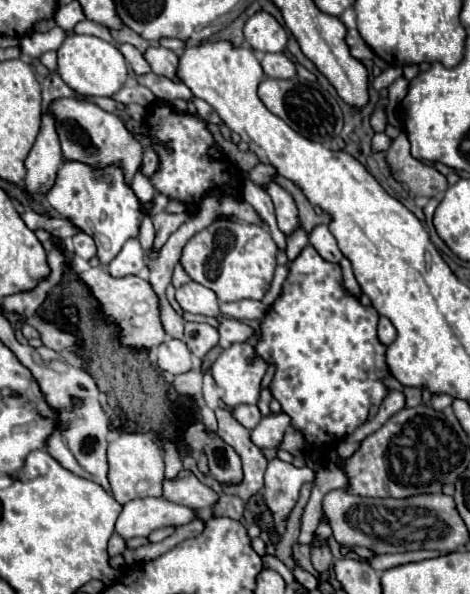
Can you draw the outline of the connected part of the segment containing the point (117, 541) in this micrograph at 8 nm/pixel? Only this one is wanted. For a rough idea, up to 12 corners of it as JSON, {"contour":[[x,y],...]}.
{"contour":[[117,533],[109,539],[109,551],[113,555],[121,555],[125,551],[125,539]]}

